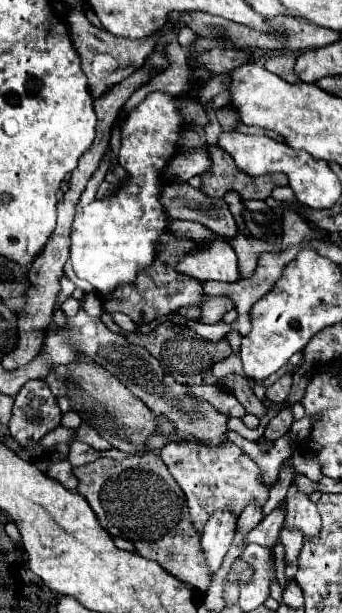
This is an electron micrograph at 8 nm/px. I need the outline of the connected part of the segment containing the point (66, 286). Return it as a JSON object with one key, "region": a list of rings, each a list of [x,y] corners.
{"region":[[[63,276],[63,280],[61,280],[61,292],[59,292],[57,302],[55,302],[55,312],[61,310],[61,304],[67,300],[67,296],[73,292],[73,288],[75,288],[75,284],[71,280],[67,280],[67,276]]]}

